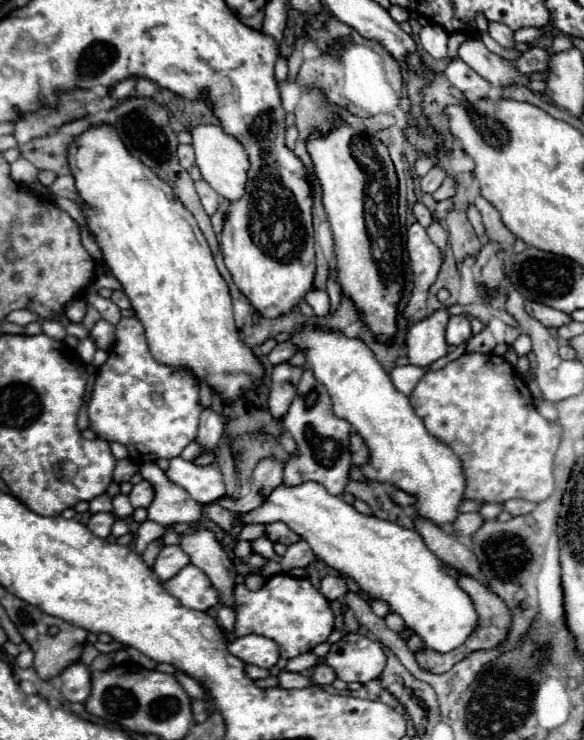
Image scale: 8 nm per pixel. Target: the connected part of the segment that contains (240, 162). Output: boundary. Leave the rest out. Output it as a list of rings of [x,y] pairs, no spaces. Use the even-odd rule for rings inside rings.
[[[199,125],[191,129],[193,135],[193,149],[197,155],[197,167],[201,169],[203,179],[225,199],[237,201],[245,195],[245,183],[247,183],[247,171],[249,171],[249,157],[243,145],[233,137],[227,135],[219,125]]]

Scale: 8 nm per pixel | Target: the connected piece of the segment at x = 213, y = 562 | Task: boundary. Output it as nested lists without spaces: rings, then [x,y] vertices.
[[[197,527],[195,531],[181,535],[179,547],[191,557],[191,563],[203,569],[211,579],[221,595],[221,603],[233,607],[233,587],[237,571],[233,559],[225,553],[215,533],[205,527]]]

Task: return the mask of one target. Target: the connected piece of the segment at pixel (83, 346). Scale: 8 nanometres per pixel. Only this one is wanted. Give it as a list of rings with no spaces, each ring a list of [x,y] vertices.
[[[91,337],[81,339],[81,341],[79,341],[79,345],[77,345],[77,353],[79,353],[81,361],[83,361],[83,363],[87,363],[87,365],[93,361],[95,351],[97,351],[97,347],[95,347],[95,343],[93,343],[93,339],[91,339]]]

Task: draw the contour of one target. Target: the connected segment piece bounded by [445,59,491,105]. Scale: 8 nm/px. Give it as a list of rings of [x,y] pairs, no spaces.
[[[453,59],[447,69],[445,69],[445,77],[467,97],[467,101],[471,101],[473,105],[479,99],[485,99],[489,95],[491,83],[485,81],[479,73],[475,73],[467,63],[463,63],[461,59]]]

